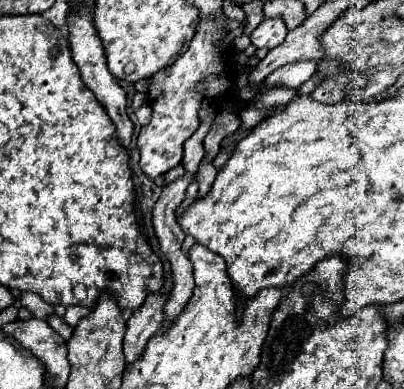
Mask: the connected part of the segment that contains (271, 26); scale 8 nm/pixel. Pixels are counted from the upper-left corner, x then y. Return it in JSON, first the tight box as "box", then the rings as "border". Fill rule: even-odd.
{"box":[250,18,288,50],"border":[[[268,18],[268,20],[262,20],[258,24],[258,28],[250,34],[250,40],[256,48],[266,48],[266,50],[272,50],[276,48],[278,44],[284,42],[288,34],[288,28],[282,20],[278,18]]]}

